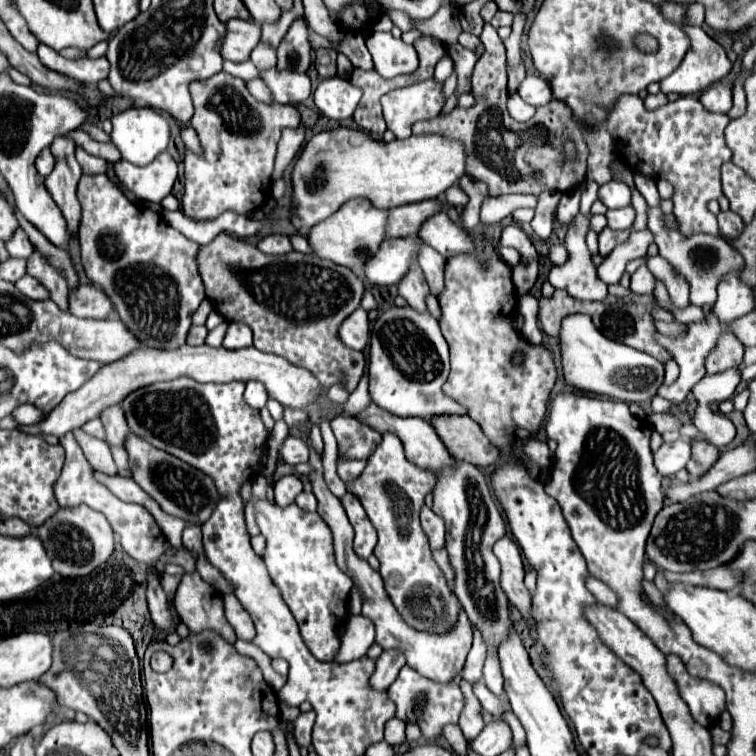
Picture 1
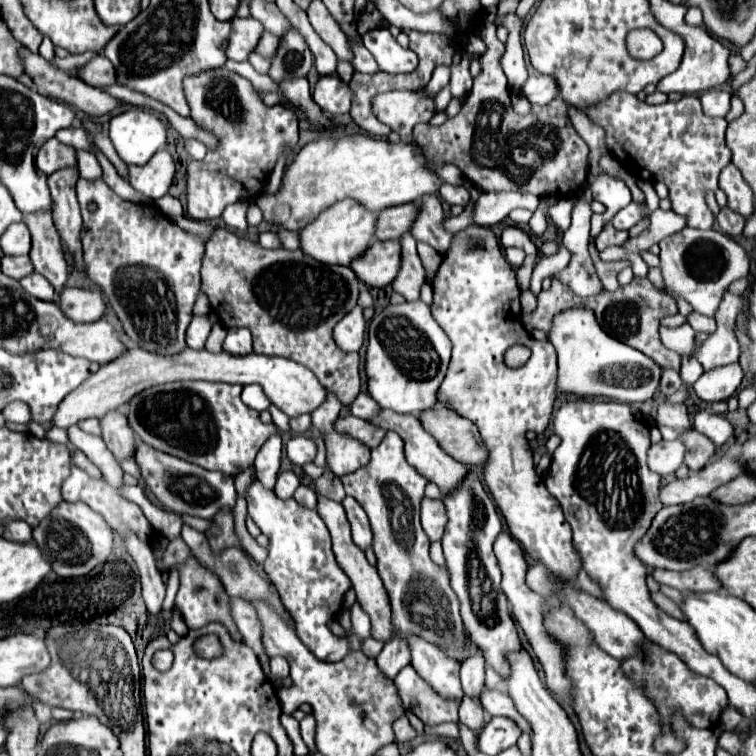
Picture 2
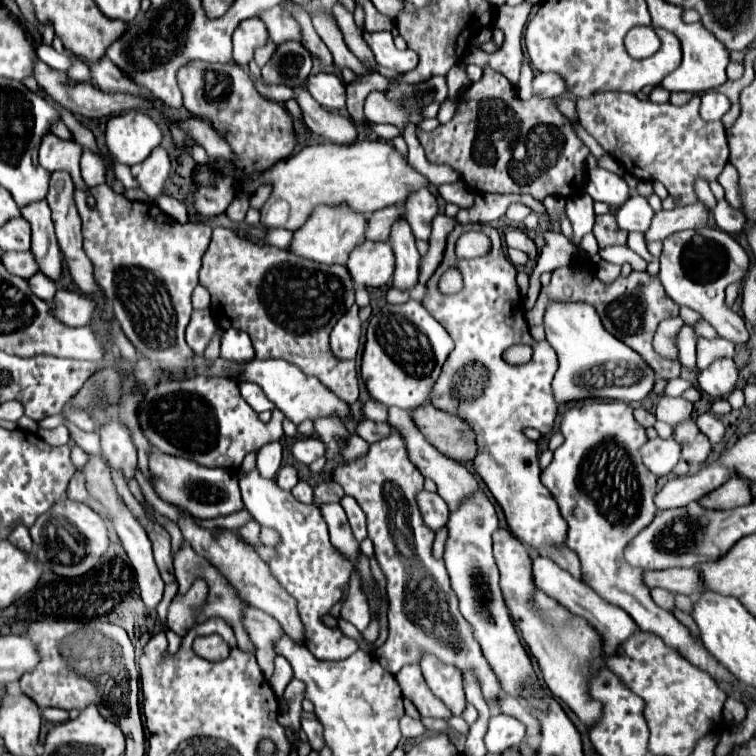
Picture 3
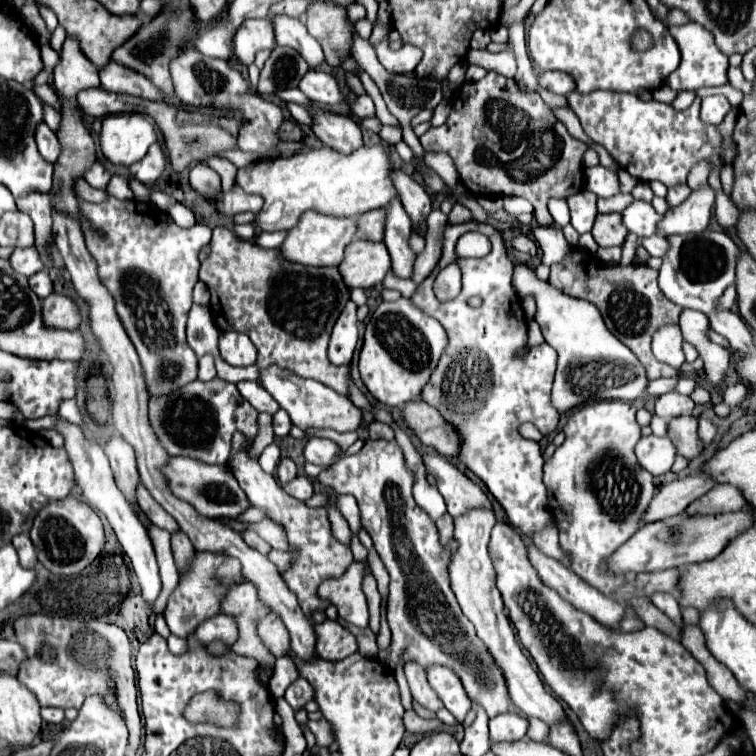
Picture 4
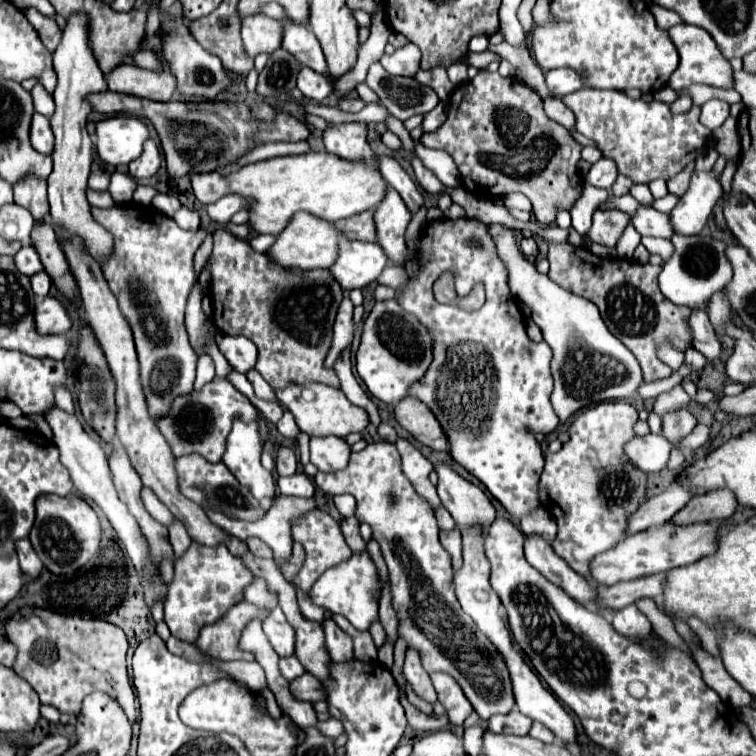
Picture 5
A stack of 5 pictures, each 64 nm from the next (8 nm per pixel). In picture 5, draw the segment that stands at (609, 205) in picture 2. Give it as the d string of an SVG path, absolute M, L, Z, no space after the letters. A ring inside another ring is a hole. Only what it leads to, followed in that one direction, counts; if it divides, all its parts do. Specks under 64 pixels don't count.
M602 156L596 164L592 164L592 168L590 168L588 176L586 176L586 182L610 190L610 186L612 186L614 180L616 180L616 176L618 176L618 170L616 170L614 160Z

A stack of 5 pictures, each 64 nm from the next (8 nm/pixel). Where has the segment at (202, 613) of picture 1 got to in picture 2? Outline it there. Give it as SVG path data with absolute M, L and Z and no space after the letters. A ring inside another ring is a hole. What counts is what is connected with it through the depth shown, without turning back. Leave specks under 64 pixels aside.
M190 556L184 564L178 564L178 574L180 574L180 590L176 596L176 606L180 608L188 628L202 628L210 622L222 622L230 636L236 642L242 642L242 634L238 632L234 618L230 616L230 598L226 596L226 590L222 588L222 584L218 584L218 576L214 576L212 572L206 572L206 568L202 568L202 564L198 564L198 560L194 560L194 556Z

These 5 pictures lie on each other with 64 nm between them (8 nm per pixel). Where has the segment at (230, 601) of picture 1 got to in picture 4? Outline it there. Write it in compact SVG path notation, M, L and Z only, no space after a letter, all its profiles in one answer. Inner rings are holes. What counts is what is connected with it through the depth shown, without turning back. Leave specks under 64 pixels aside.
M270 612L266 618L260 620L258 634L274 656L286 656L286 648L290 648L290 634L286 632L282 620L274 616L274 612Z

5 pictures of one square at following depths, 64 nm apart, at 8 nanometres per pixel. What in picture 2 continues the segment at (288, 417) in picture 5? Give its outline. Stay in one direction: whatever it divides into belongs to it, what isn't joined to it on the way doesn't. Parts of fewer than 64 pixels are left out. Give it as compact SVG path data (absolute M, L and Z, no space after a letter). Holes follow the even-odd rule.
M226 382L160 384L134 396L126 406L126 416L130 428L152 448L234 478L254 462L262 444L278 434L274 424L262 424L258 412L240 400L240 392L242 386Z

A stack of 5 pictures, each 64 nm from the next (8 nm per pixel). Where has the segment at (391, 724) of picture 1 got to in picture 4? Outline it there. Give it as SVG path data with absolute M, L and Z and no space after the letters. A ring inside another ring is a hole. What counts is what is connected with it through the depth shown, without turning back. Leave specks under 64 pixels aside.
M406 710L406 714L404 714L404 726L406 726L408 732L426 734L426 732L434 732L434 730L444 728L444 722L440 722L438 718L426 720L426 718L420 718L414 710Z

